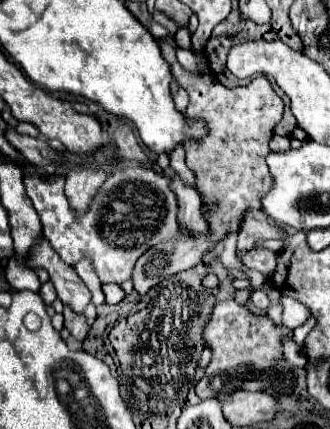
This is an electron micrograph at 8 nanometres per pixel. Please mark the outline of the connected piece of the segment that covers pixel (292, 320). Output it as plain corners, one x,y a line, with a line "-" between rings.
284,296
282,298
282,306
284,306
282,324
286,328
290,328
290,330
300,328
308,320
308,316
310,316
310,310
302,302
298,302
298,300
290,298
290,296

